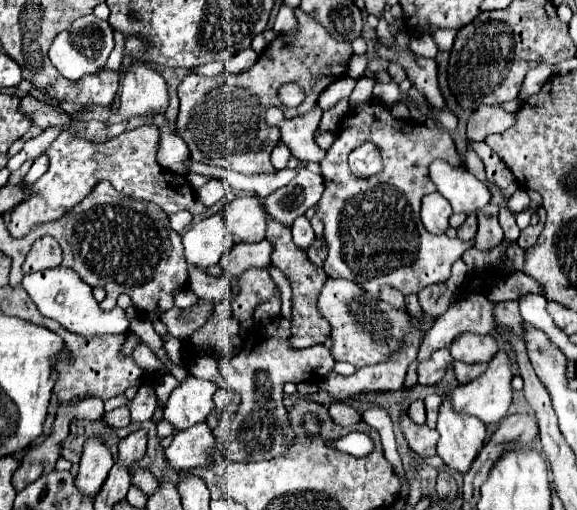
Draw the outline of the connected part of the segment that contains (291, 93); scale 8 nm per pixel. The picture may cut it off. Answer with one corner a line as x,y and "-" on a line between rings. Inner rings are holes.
284,84
278,91
281,102
288,107
296,107
300,105
305,96
303,91
297,84

